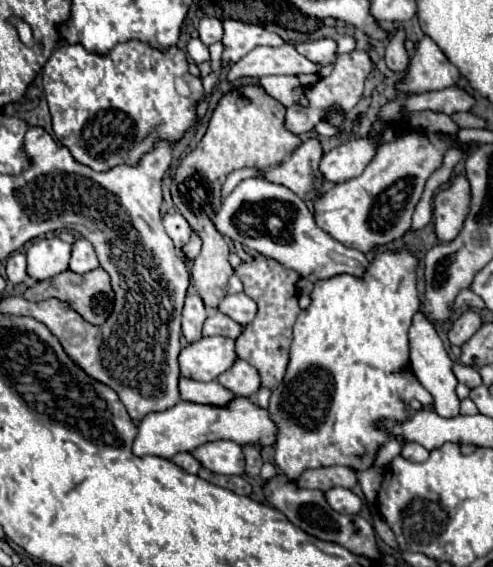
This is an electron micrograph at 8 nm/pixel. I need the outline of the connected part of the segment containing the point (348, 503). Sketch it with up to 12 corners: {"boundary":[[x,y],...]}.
{"boundary":[[348,488],[326,492],[328,504],[342,514],[358,514],[364,506]]}

